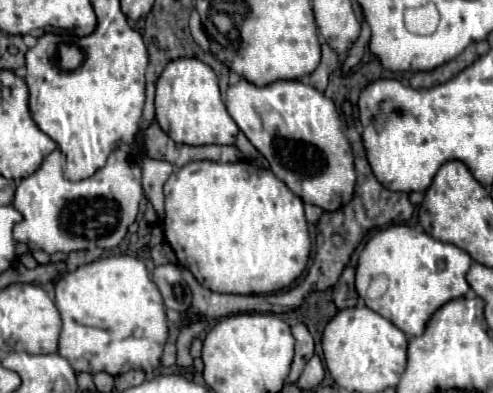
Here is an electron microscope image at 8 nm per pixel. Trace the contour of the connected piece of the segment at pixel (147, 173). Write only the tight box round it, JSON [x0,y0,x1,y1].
[142,157,174,217]

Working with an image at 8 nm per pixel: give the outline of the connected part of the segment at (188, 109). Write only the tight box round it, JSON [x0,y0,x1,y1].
[156,59,238,145]

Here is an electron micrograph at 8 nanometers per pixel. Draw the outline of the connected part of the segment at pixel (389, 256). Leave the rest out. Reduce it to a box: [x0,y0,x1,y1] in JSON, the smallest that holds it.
[356,225,472,337]

